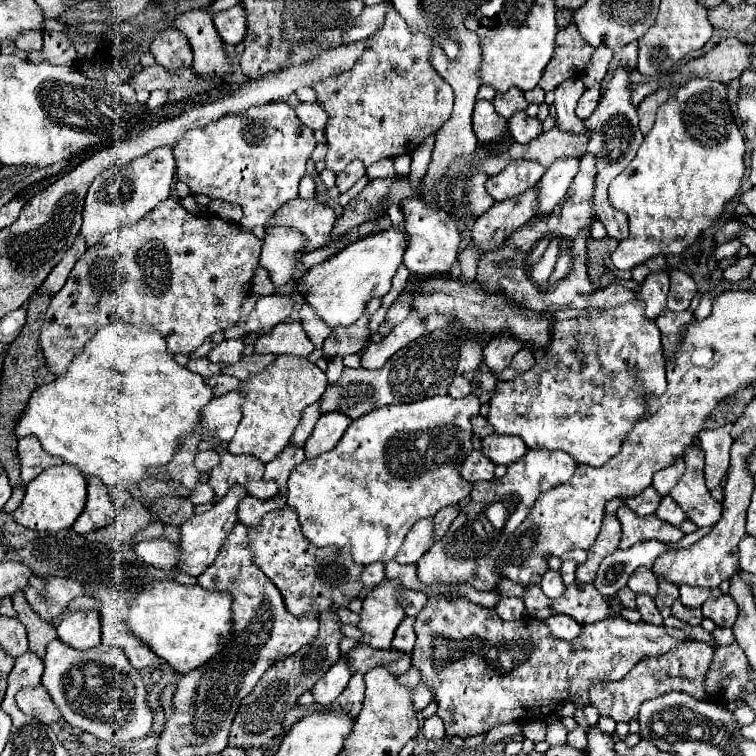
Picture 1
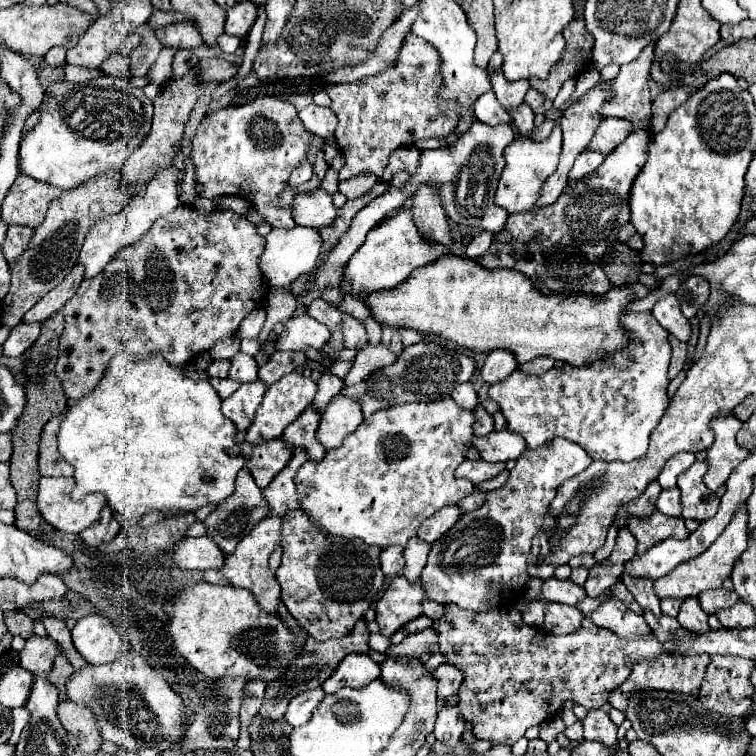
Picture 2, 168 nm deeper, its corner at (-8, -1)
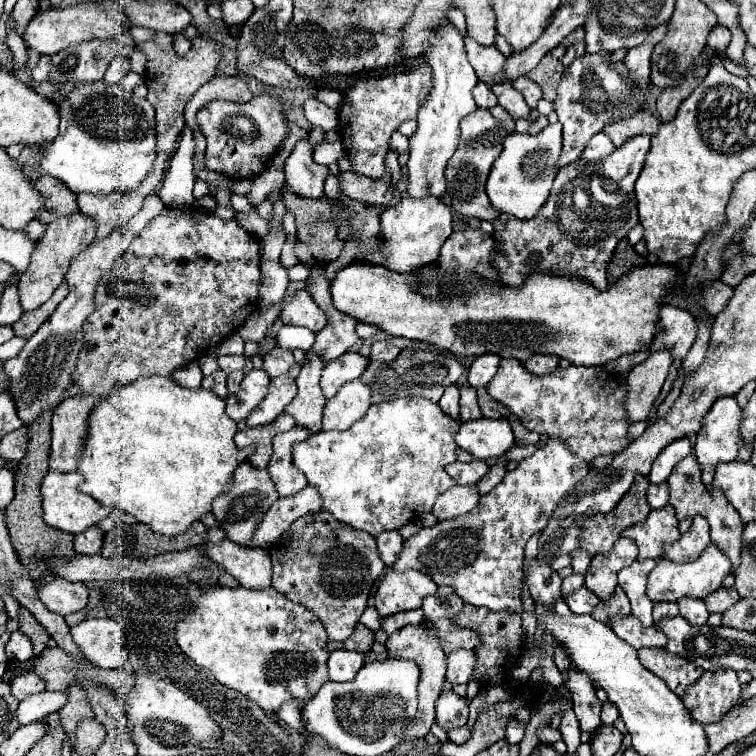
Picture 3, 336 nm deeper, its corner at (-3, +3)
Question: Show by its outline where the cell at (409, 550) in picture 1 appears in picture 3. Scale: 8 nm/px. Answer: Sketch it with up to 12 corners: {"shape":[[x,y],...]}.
{"shape":[[452,486],[436,500],[438,520],[478,506],[476,486]]}

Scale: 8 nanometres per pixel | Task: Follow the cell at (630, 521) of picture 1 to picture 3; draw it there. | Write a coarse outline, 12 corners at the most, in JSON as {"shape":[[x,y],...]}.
{"shape":[[672,506],[650,510],[644,522],[622,532],[638,560],[662,558],[680,538]]}

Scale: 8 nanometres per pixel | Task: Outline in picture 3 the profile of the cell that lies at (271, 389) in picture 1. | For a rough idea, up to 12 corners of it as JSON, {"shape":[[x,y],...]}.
{"shape":[[288,374],[270,382],[266,398],[252,410],[248,426],[270,424],[296,396]]}

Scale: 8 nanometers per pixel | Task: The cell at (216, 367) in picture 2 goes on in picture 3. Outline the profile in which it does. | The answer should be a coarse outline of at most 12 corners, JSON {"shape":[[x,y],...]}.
{"shape":[[220,356],[218,366],[226,374],[242,370],[244,356]]}

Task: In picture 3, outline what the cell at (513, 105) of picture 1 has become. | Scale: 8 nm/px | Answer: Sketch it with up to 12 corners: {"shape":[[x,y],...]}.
{"shape":[[466,36],[464,48],[482,82],[504,80],[506,58],[494,44]]}

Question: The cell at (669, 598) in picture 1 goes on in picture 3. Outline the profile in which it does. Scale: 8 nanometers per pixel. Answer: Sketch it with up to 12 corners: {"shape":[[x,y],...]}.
{"shape":[[656,602],[654,622],[674,618],[678,614],[676,602]]}

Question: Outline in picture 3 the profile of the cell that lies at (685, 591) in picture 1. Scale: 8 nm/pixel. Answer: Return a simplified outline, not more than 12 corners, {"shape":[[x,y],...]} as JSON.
{"shape":[[718,588],[704,598],[708,612],[726,612],[740,600],[736,588]]}

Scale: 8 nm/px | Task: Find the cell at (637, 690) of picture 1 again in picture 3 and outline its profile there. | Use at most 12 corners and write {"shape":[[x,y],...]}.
{"shape":[[642,648],[638,658],[678,696],[704,672],[664,648]]}

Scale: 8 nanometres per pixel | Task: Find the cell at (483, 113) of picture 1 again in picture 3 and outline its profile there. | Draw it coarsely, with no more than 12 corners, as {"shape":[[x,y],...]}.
{"shape":[[478,82],[474,100],[480,108],[498,104],[494,92]]}

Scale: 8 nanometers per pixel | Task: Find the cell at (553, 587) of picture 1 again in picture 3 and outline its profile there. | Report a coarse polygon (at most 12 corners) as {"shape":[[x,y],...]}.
{"shape":[[582,586],[566,598],[574,614],[592,614],[600,598]]}

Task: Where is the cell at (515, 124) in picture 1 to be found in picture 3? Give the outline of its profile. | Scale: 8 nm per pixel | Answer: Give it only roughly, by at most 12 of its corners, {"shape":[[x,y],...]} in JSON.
{"shape":[[494,84],[492,92],[508,114],[528,118],[528,104],[508,84]]}

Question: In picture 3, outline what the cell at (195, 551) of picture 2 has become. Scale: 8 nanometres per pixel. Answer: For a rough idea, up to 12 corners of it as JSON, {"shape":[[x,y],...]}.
{"shape":[[232,540],[202,546],[244,588],[270,588],[266,550]]}

